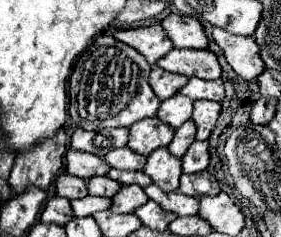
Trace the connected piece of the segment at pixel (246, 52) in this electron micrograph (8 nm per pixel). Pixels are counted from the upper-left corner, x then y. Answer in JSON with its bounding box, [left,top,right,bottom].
[212,27,264,81]

